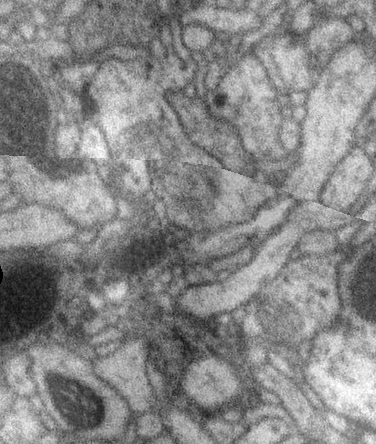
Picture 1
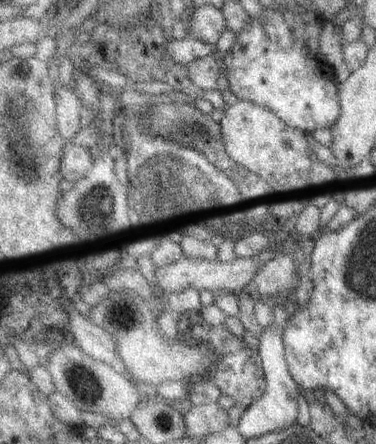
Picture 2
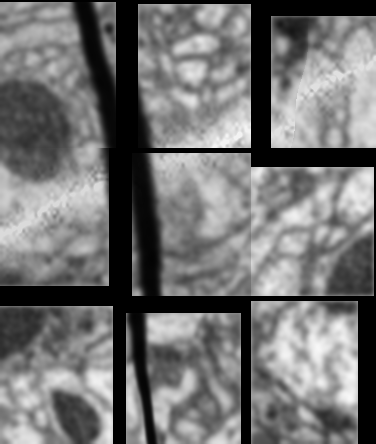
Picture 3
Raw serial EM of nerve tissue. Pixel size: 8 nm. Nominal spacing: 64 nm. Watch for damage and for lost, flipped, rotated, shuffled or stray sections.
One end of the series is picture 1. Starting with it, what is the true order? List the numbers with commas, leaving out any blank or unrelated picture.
1, 3, 2

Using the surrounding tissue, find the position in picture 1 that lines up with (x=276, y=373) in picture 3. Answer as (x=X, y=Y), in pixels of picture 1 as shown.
(x=319, y=387)

